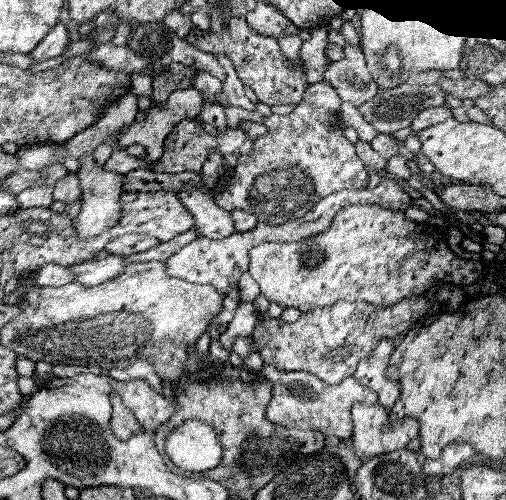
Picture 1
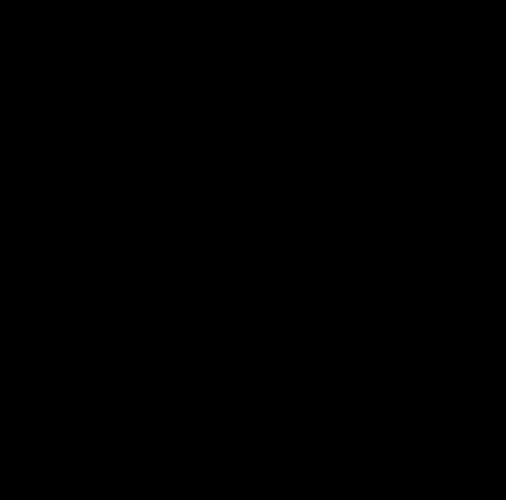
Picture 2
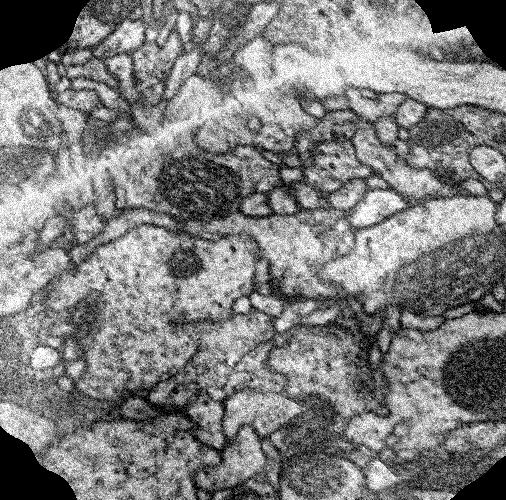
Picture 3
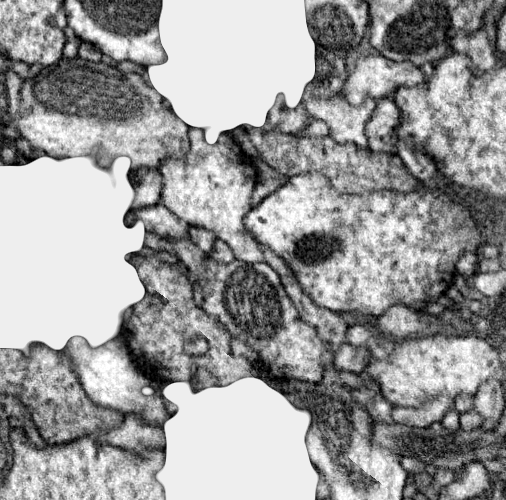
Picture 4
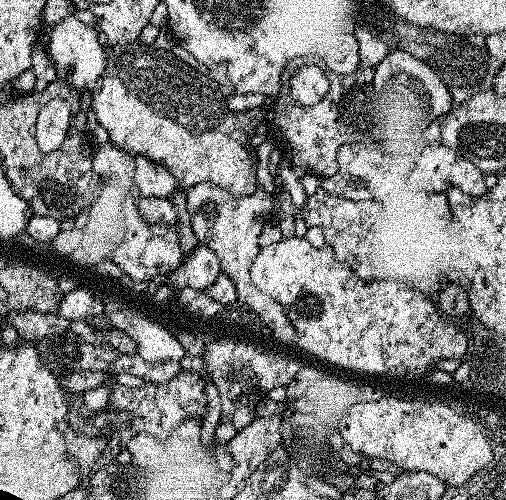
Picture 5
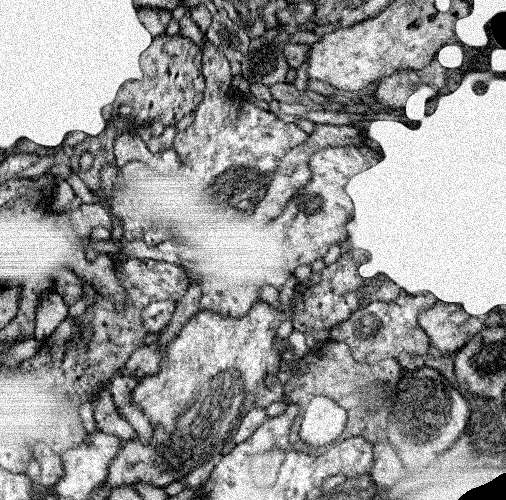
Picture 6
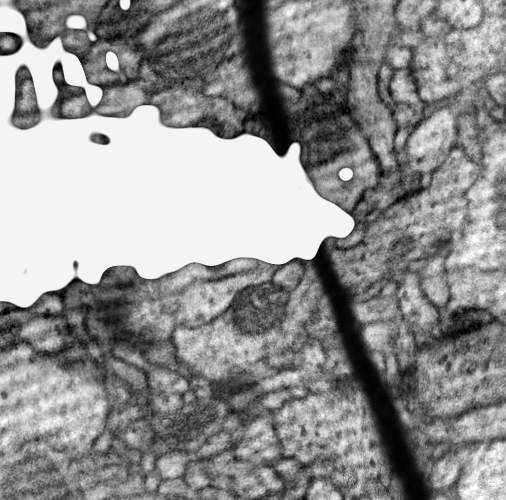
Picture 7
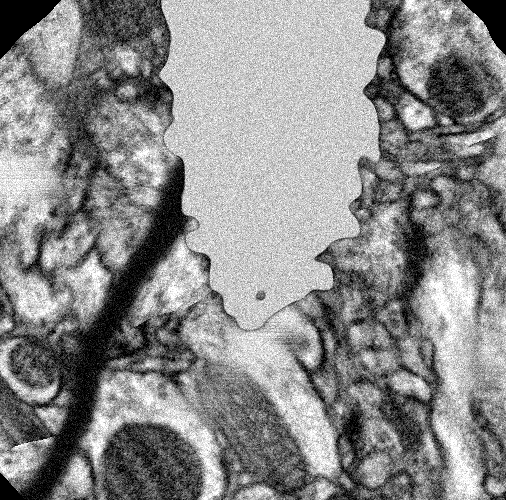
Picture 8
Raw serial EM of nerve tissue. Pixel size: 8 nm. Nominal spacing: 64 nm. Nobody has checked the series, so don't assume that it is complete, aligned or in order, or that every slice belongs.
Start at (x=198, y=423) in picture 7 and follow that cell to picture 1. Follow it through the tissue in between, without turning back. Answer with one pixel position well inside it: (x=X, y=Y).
(x=393, y=109)

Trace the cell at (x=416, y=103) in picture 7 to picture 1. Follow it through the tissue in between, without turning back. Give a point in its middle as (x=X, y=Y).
(x=26, y=368)

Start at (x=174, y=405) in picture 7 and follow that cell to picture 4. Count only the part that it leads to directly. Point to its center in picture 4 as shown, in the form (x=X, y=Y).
(x=353, y=358)

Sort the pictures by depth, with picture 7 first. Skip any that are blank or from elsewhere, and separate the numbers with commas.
7, 6, 1, 5, 3, 8, 4

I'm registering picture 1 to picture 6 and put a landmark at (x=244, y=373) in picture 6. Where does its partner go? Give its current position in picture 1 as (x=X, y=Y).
(x=162, y=325)

